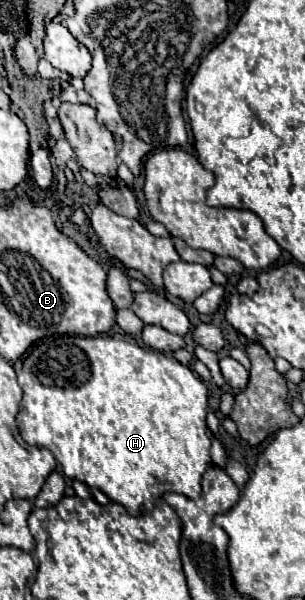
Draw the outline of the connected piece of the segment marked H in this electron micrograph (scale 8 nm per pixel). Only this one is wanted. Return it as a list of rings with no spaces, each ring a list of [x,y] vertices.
[[[52,336],[52,338],[38,342],[30,350],[30,354],[24,360],[22,372],[18,376],[18,384],[24,390],[24,398],[20,402],[20,412],[18,412],[18,424],[20,424],[22,438],[32,446],[50,450],[70,480],[86,482],[90,488],[102,490],[112,502],[122,504],[126,508],[126,512],[130,512],[132,516],[148,514],[152,510],[152,502],[166,492],[178,492],[192,500],[196,500],[202,494],[200,478],[202,478],[204,470],[210,466],[210,440],[206,436],[206,408],[208,408],[206,386],[202,384],[202,380],[196,374],[192,374],[190,368],[182,366],[174,356],[166,356],[166,354],[150,350],[150,348],[140,348],[136,344],[116,340],[112,336],[96,336],[96,338]]]

